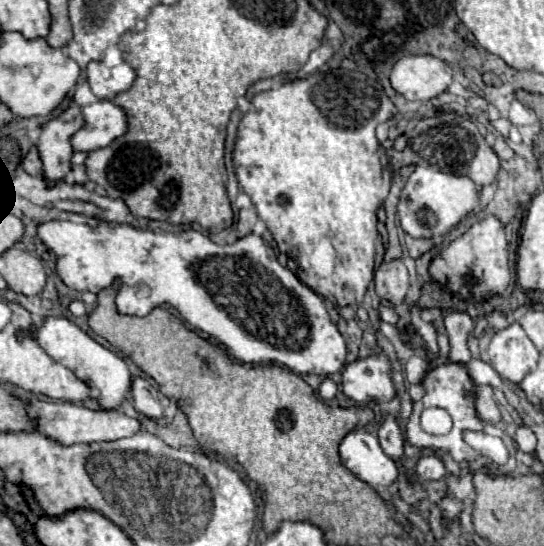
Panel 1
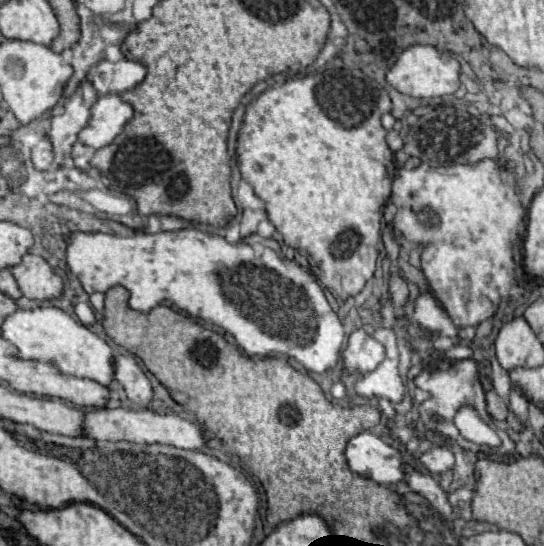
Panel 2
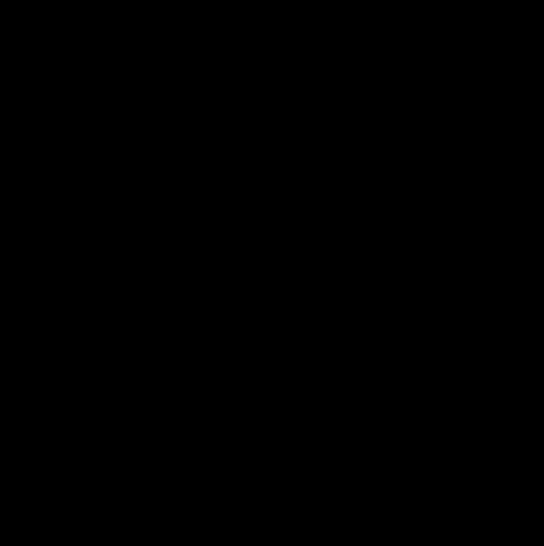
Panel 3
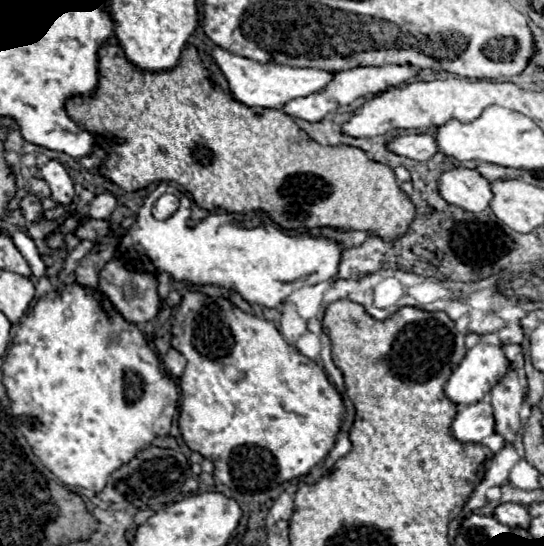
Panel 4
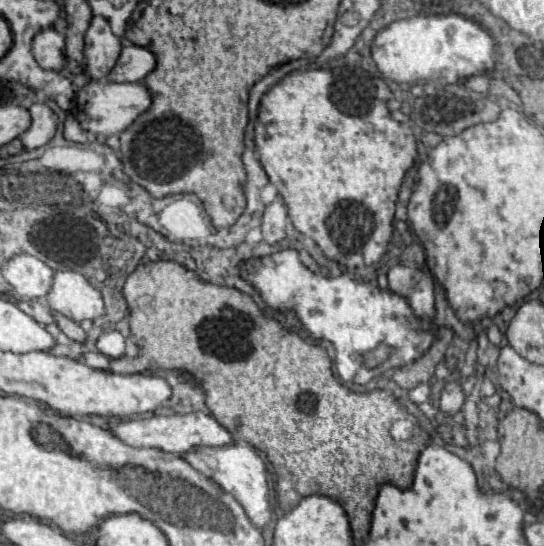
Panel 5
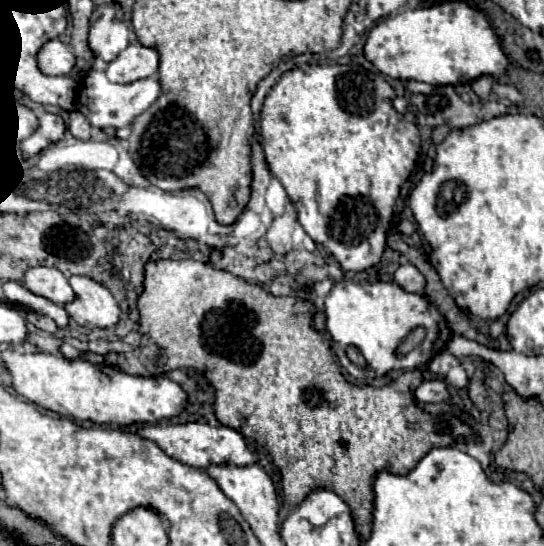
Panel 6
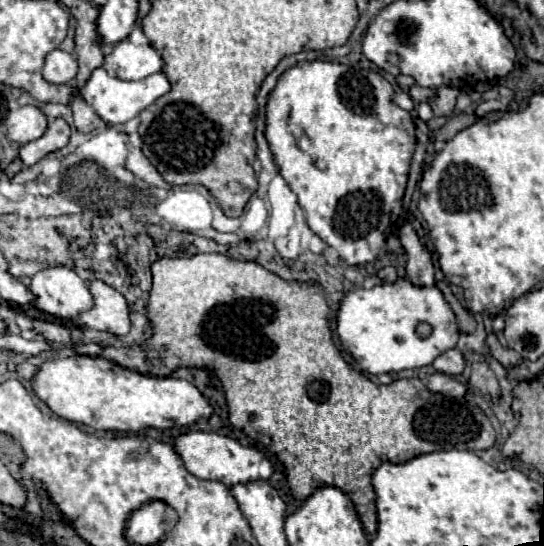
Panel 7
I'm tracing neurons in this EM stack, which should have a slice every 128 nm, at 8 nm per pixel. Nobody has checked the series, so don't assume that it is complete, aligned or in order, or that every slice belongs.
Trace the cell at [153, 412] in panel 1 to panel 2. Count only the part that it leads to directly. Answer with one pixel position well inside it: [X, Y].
[138, 387]

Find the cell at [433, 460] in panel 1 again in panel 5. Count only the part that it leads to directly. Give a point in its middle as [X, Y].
[452, 399]

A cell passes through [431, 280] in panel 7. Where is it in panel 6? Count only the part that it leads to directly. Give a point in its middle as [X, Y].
[408, 277]

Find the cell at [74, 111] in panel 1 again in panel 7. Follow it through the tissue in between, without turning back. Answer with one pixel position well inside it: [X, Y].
[118, 18]

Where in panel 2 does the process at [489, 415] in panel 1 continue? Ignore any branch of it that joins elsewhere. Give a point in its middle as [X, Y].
[499, 411]

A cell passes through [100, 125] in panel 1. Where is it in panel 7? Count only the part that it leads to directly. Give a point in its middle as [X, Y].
[117, 102]

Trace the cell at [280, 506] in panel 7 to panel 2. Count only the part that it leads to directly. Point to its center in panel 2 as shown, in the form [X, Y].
[140, 427]

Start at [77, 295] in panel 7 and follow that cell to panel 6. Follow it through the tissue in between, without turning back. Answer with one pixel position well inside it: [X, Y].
[48, 282]

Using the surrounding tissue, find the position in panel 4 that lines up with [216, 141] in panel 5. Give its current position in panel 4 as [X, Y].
[366, 381]

